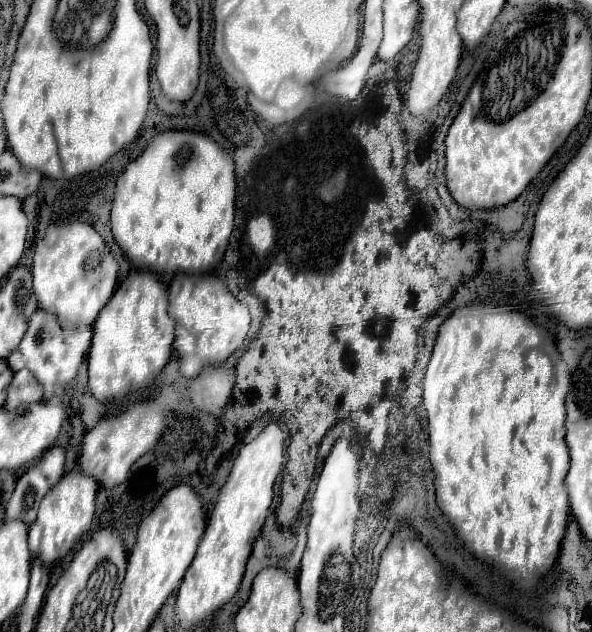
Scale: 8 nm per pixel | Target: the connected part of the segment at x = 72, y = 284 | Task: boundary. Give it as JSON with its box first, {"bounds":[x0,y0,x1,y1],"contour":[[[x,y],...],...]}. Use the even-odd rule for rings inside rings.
{"bounds":[32,221,116,329],"contour":[[[80,221],[50,225],[46,235],[36,243],[32,263],[38,305],[44,311],[52,311],[64,329],[72,329],[76,323],[90,327],[116,289],[116,271],[116,259],[100,233],[90,225]]]}

